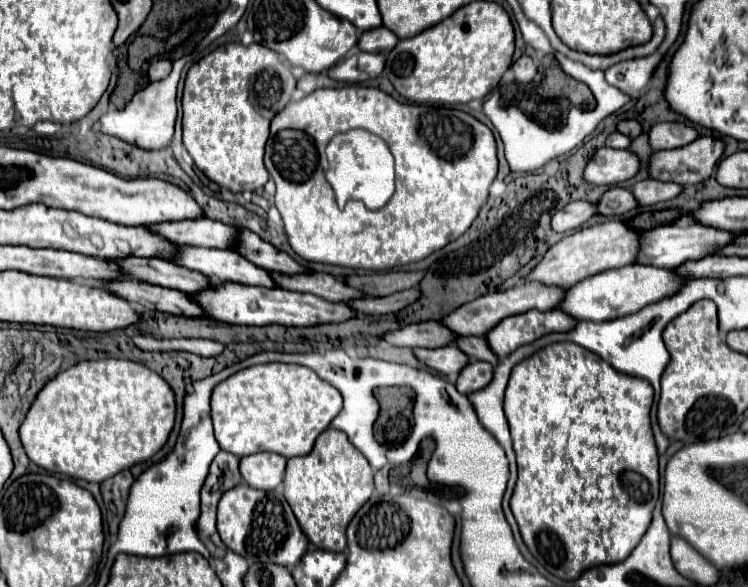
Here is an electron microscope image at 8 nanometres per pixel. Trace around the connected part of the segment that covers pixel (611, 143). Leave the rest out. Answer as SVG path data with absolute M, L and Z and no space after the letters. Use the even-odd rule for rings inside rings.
M611 133L609 137L607 137L607 141L605 141L605 145L607 147L613 147L613 149L629 149L629 145L631 145L631 139L627 137L627 135L623 135L623 133Z

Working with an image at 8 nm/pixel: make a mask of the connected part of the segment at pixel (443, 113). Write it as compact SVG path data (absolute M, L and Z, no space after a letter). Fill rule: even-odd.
M347 85L347 87L339 87L339 89L317 89L311 95L303 97L297 103L289 103L279 115L275 115L275 119L271 121L271 137L265 149L265 167L269 171L269 175L273 177L275 185L277 185L277 193L275 193L275 207L279 209L283 223L285 223L285 233L289 239L289 245L293 247L293 251L303 257L305 261L317 261L317 263L333 263L333 265L343 265L343 267L353 267L353 269L373 269L373 271L385 271L385 269L393 269L399 265L407 265L407 263L415 263L421 261L425 257L429 257L431 253L443 249L447 243L459 239L475 221L475 217L479 215L481 205L487 201L489 195L489 187L493 183L493 179L497 177L497 169L499 169L499 161L497 161L497 143L495 137L491 133L491 129L487 125L483 125L481 121L477 121L473 115L463 113L459 109L453 107L445 107L445 105L415 105L415 103L401 103L397 99L393 99L391 95L387 95L381 89L375 87L363 87L363 85ZM351 129L367 129L375 135L379 135L391 155L395 157L395 169L397 169L397 187L393 197L387 201L385 207L377 209L377 211L369 211L367 207L363 207L363 203L347 203L345 209L339 209L335 203L335 193L331 191L331 185L325 179L325 171L327 171L327 157L325 157L325 147L327 143L333 139L333 135L337 133L345 133Z

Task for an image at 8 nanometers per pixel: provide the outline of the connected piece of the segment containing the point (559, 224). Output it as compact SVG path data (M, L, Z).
M575 201L575 203L569 203L565 209L561 209L559 213L553 215L551 227L553 227L553 231L559 231L559 233L573 231L573 229L579 229L583 223L587 223L587 219L593 215L597 215L595 203Z

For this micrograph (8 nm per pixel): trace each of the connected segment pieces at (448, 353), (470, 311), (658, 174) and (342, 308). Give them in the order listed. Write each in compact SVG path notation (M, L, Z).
M457 345L441 347L441 349L439 347L437 349L415 349L415 355L423 363L427 363L431 369L443 375L459 373L469 363L469 357L463 351L459 351Z
M529 281L529 283L517 285L513 289L485 295L483 299L475 299L471 303L467 303L465 307L459 307L459 311L453 311L451 315L447 315L447 319L443 323L447 323L447 327L451 327L451 331L459 331L459 335L465 335L465 337L467 335L485 335L489 329L493 329L505 317L519 315L519 313L525 313L529 309L549 311L549 309L559 307L565 293L567 293L567 289L563 289L563 287L557 287L557 285L551 287L551 285L543 285L539 281Z
M711 135L699 137L681 149L657 151L651 157L651 177L679 185L695 185L709 179L725 151L725 141Z
M223 283L219 291L211 295L195 295L209 317L225 323L237 325L285 325L285 327L313 327L323 323L343 323L357 313L347 303L331 303L309 293L295 293L287 289L267 289L267 287L247 287L241 283Z

